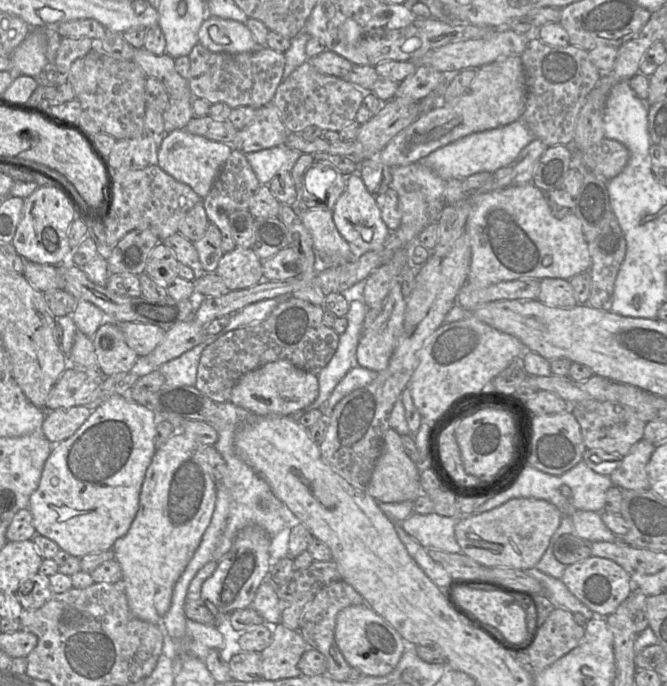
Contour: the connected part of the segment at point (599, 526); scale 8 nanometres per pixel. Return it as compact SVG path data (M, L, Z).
M572 507L570 510L568 510L568 515L563 515L563 516L569 516L572 519L572 524L573 524L573 529L574 533L584 539L587 542L599 542L599 541L607 541L611 542L614 540L620 540L617 538L617 534L613 533L607 526L603 523L602 518L601 518L601 513L597 511L586 511L586 510L576 510Z

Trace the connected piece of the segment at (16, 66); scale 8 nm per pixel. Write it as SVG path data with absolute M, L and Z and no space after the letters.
M32 28L10 55L14 75L36 77L47 68L47 38L42 29Z

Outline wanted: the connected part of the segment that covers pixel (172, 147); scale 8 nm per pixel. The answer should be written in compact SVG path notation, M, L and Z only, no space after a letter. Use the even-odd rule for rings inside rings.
M184 129L173 130L162 137L156 164L177 181L190 186L203 199L209 193L232 150L230 144L209 140Z

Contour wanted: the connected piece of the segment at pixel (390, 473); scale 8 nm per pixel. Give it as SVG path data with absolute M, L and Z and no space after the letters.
M389 428L384 434L381 453L375 463L366 492L376 502L414 502L424 492L420 485L419 476L419 469L405 451L402 436L396 430Z

